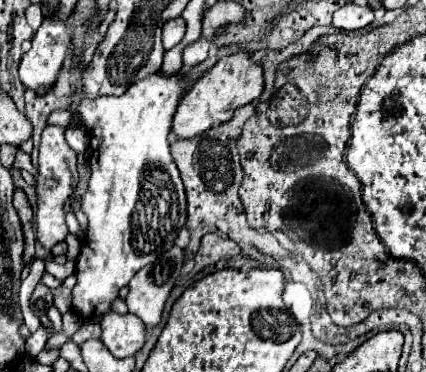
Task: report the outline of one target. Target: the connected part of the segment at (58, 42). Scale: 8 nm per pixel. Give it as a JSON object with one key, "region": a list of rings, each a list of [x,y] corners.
{"region":[[[45,18],[31,42],[31,50],[19,62],[19,78],[27,88],[43,92],[43,88],[55,84],[55,76],[69,54],[67,24],[57,18]]]}

